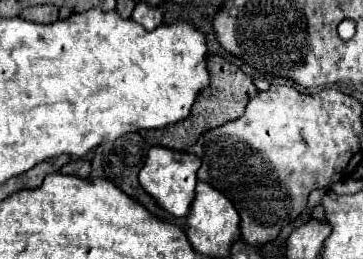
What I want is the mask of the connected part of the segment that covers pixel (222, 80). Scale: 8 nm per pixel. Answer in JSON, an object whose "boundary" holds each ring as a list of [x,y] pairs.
{"boundary":[[[207,56],[207,68],[211,74],[211,82],[205,90],[199,92],[199,96],[191,108],[191,114],[173,126],[163,126],[159,130],[147,130],[149,144],[153,144],[153,146],[159,144],[169,150],[185,150],[187,146],[193,146],[203,132],[207,132],[215,126],[221,126],[233,118],[239,118],[243,114],[247,100],[257,94],[253,80],[245,72],[241,72],[235,64],[227,62],[221,56]]]}

